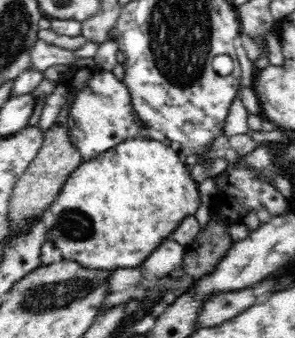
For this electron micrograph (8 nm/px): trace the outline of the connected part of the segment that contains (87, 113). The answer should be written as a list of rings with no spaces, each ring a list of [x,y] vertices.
[[[103,69],[96,71],[92,79],[88,79],[86,87],[72,98],[68,114],[69,139],[80,150],[82,161],[94,159],[118,143],[139,137],[140,118],[133,113],[131,95],[126,84],[112,71]]]

